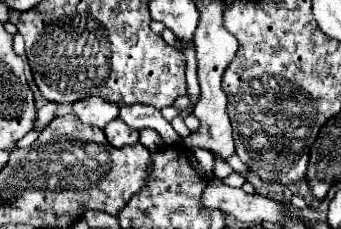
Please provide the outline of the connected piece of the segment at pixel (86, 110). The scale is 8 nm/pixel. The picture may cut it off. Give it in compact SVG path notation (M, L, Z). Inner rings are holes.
M87 98L73 104L73 114L87 126L107 126L107 122L115 120L119 116L119 108L113 102L107 102L103 98Z

